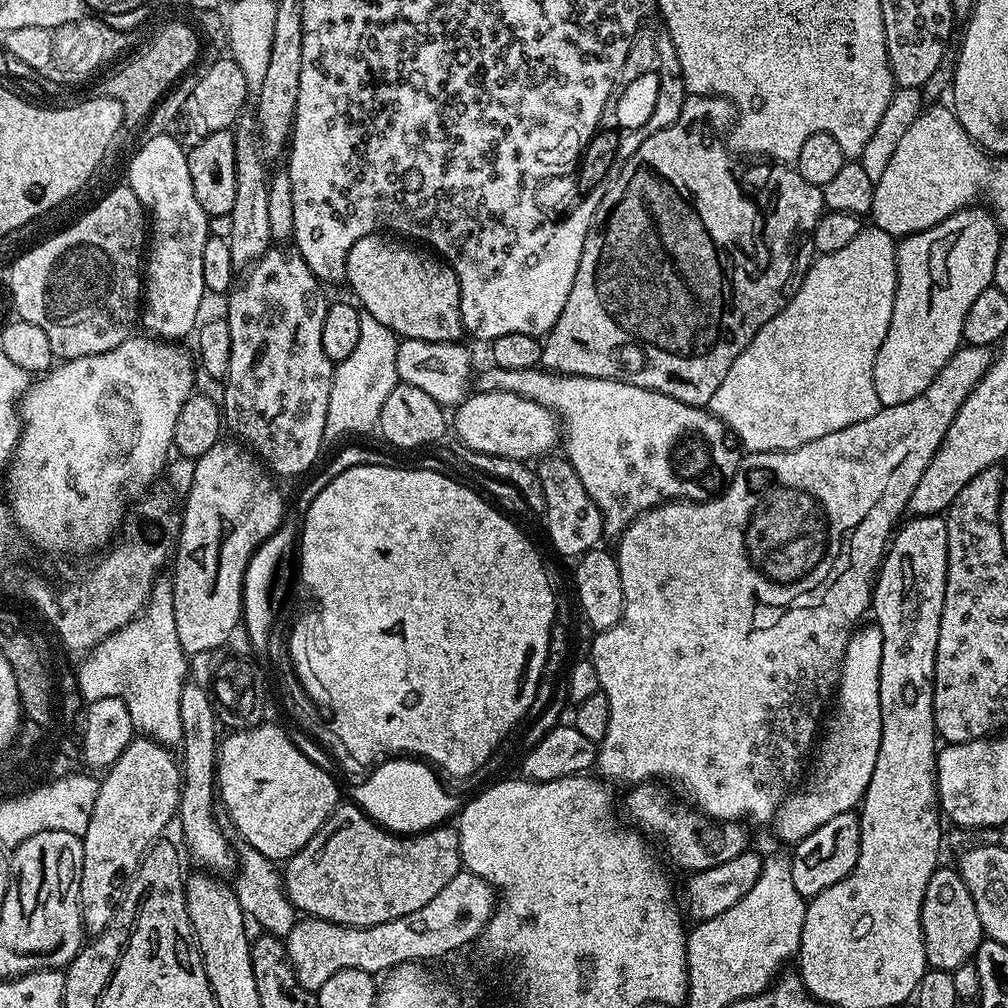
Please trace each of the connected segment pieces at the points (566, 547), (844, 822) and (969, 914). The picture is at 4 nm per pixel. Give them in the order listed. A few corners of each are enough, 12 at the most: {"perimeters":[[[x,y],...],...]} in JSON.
{"perimeters":[[[563,455],[535,465],[549,542],[579,558],[604,519]],[[843,812],[795,845],[798,894],[817,896],[858,862],[860,817]],[[937,867],[920,921],[929,969],[951,973],[986,937],[955,867]]]}

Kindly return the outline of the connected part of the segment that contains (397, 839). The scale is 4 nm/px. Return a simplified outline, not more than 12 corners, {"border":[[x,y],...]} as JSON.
{"border":[[341,803],[283,865],[305,917],[369,928],[462,870],[460,833]]}

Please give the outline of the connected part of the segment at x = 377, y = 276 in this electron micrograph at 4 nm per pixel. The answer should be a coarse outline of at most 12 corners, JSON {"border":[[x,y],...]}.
{"border":[[392,234],[358,238],[346,284],[397,337],[459,341],[460,283]]}

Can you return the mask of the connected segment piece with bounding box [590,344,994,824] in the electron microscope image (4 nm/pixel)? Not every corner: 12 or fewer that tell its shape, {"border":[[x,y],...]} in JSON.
{"border":[[991,347],[614,552],[605,781],[764,824]]}

